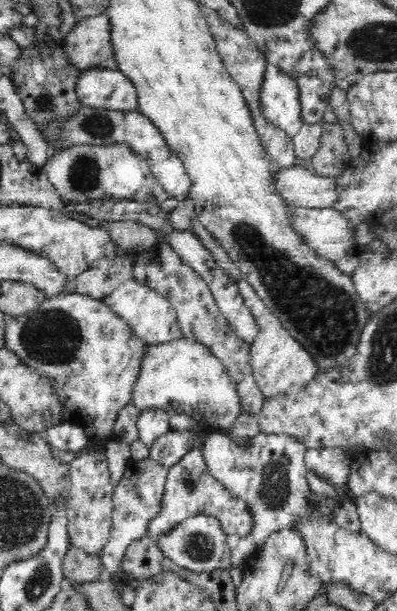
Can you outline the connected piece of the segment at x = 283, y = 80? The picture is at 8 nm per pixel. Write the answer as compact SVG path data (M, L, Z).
M266 63L263 80L260 86L259 104L263 118L270 122L291 141L304 123L300 113L300 102L297 85L289 76L283 74L274 64Z

